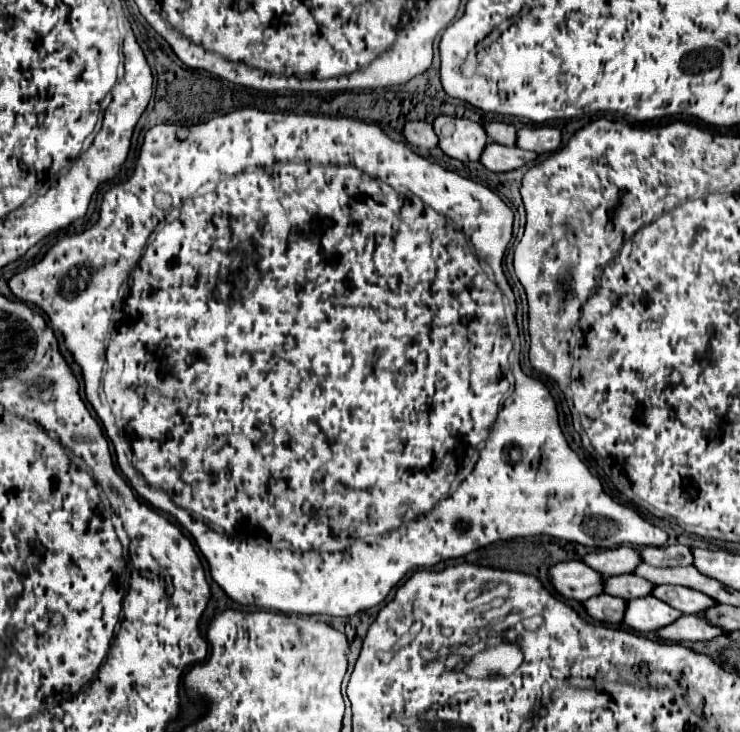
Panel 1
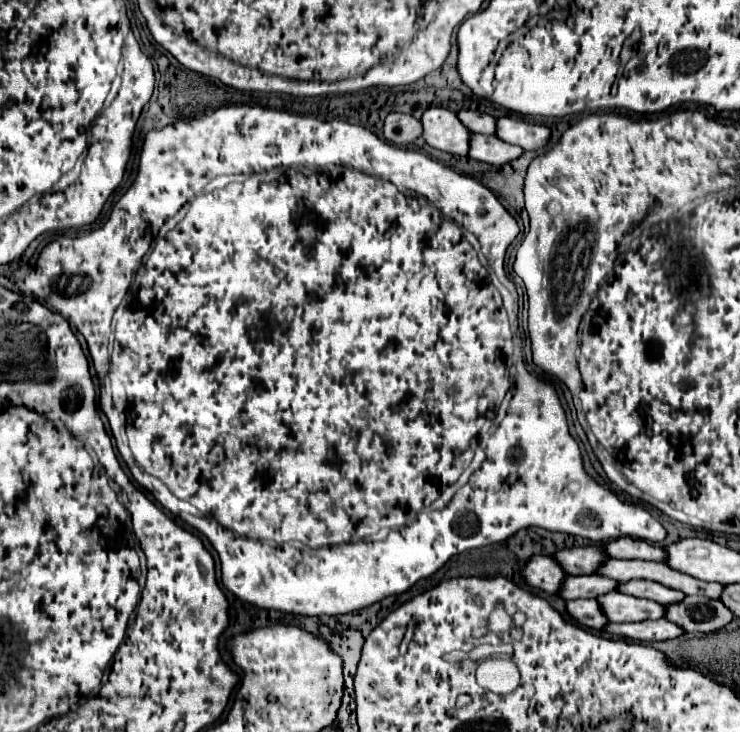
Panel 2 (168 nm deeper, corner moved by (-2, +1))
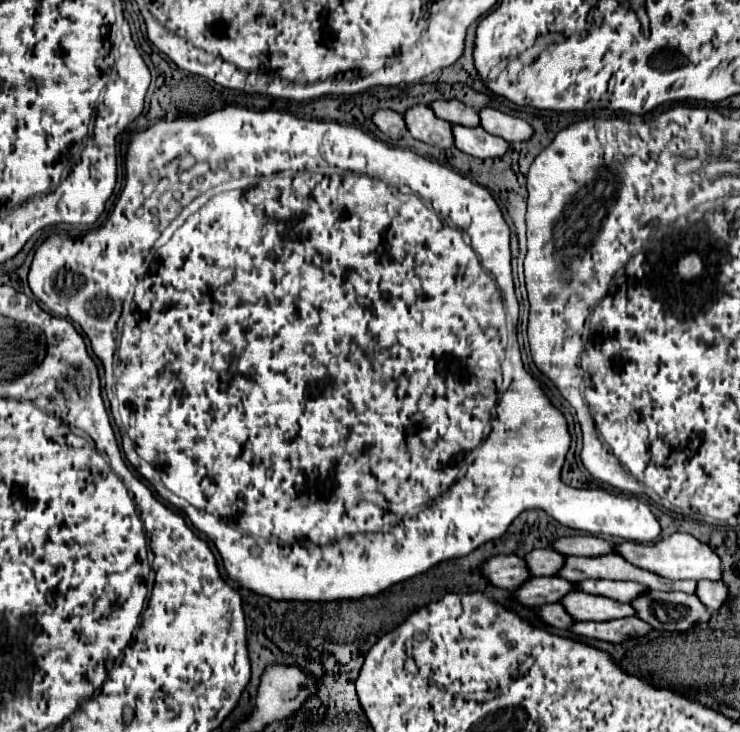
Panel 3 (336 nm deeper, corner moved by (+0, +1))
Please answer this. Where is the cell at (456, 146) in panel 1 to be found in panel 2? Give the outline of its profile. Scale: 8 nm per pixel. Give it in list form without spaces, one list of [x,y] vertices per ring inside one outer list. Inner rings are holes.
[[[429,108],[423,114],[421,122],[423,138],[429,146],[457,156],[469,154],[471,132],[465,128],[465,124],[457,118],[455,112],[447,108]]]

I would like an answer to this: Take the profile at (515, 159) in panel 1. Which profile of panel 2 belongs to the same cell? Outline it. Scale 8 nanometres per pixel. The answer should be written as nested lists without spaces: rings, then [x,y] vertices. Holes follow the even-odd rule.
[[[483,134],[471,136],[469,156],[479,162],[485,162],[491,166],[503,166],[517,160],[521,154],[523,154],[523,148],[507,144],[497,136],[483,136]]]

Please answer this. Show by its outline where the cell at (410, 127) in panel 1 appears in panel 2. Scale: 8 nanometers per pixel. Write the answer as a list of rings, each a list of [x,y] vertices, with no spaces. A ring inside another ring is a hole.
[[[391,112],[387,118],[385,118],[385,126],[383,126],[383,136],[397,144],[397,146],[407,146],[411,142],[415,142],[419,136],[423,134],[423,124],[409,116],[409,114],[397,114],[397,112]]]

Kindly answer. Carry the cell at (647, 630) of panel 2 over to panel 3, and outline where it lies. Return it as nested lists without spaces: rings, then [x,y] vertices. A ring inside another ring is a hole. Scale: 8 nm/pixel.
[[[637,616],[617,618],[617,620],[607,620],[607,622],[573,622],[569,628],[569,632],[577,636],[597,638],[605,642],[621,642],[629,636],[645,636],[649,630],[651,630],[649,624],[645,624]]]

